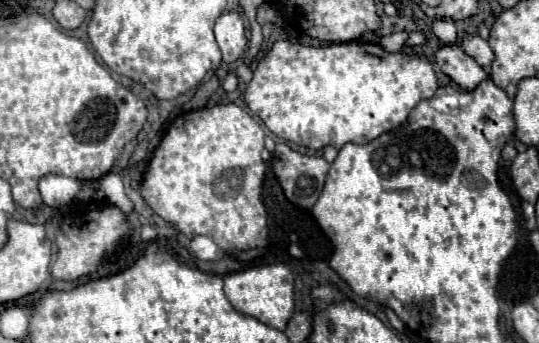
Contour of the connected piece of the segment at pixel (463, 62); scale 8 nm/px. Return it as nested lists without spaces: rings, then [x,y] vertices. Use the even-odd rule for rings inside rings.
[[[442,46],[436,52],[436,64],[462,90],[474,90],[480,82],[484,82],[488,78],[484,68],[478,66],[474,58],[464,54],[460,46]]]

